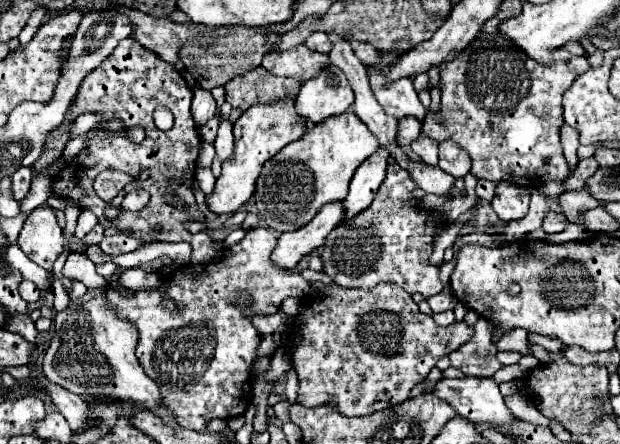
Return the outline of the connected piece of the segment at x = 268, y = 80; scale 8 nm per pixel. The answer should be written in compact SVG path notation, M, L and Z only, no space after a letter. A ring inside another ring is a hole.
M264 67L248 71L246 75L232 79L224 87L226 101L240 111L246 111L256 103L276 103L276 99L284 99L288 91L296 91L296 95L300 91L300 83L296 79L274 77L264 71Z

